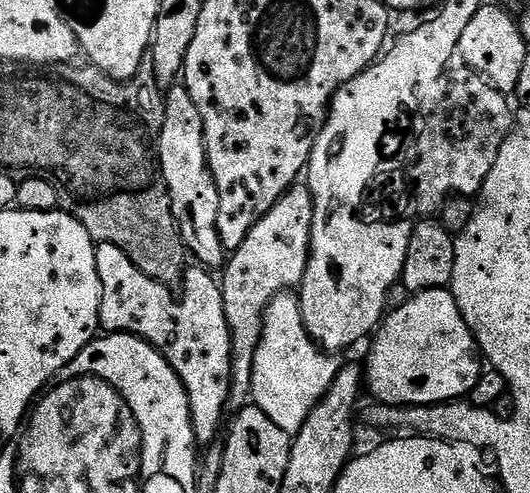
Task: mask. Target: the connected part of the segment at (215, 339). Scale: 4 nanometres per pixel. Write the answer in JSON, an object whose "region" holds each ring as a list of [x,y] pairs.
{"region":[[[111,253],[115,255],[96,254],[97,261],[97,277],[101,281],[101,305],[99,306],[99,326],[107,333],[122,333],[124,335],[136,335],[137,338],[143,339],[146,343],[151,343],[160,351],[171,363],[171,368],[177,373],[177,377],[185,385],[187,396],[189,397],[189,405],[191,406],[191,420],[193,421],[193,429],[195,430],[195,441],[199,445],[211,445],[216,442],[215,439],[219,435],[219,426],[223,423],[223,415],[227,411],[227,398],[231,392],[231,330],[229,329],[229,321],[225,317],[225,301],[223,300],[223,288],[220,280],[215,279],[210,270],[204,269],[199,265],[188,266],[181,284],[183,290],[183,300],[178,303],[171,296],[172,288],[165,283],[159,283],[153,277],[149,277],[145,273],[141,273],[141,269],[137,269],[137,265],[133,265],[133,261],[129,261],[129,257],[122,253]]]}

